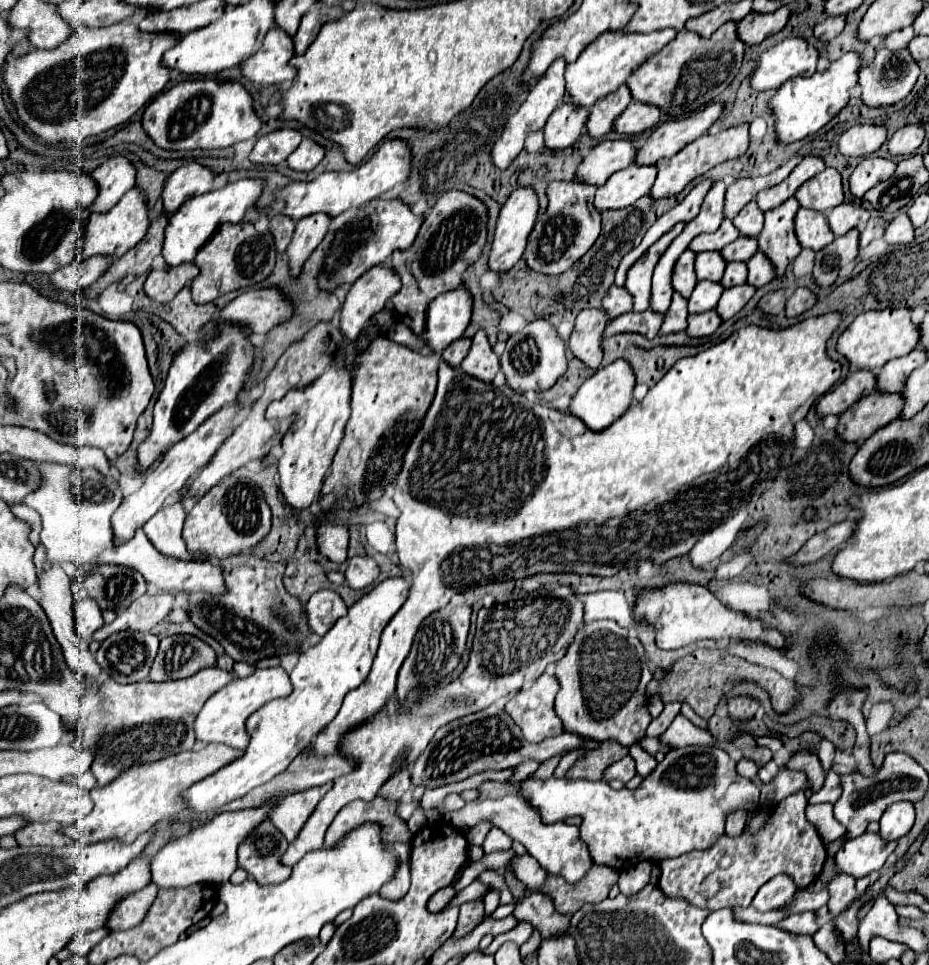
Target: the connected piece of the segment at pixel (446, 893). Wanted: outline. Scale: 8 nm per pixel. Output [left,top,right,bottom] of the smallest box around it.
[428,886,456,912]

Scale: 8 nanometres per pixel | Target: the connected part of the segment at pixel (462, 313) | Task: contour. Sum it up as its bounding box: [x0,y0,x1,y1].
[424,286,472,352]

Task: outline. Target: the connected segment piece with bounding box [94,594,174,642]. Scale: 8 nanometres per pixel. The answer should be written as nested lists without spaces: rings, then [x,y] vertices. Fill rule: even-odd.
[[[144,594],[136,602],[132,602],[132,606],[128,606],[128,610],[120,610],[112,624],[104,624],[94,634],[94,640],[102,642],[110,634],[114,634],[118,630],[126,630],[126,628],[138,630],[138,632],[150,632],[156,624],[168,620],[172,606],[174,606],[172,594],[156,594],[156,596]]]

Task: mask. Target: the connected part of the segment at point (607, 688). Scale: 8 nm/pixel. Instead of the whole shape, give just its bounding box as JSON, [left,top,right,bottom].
[556,620,652,746]

